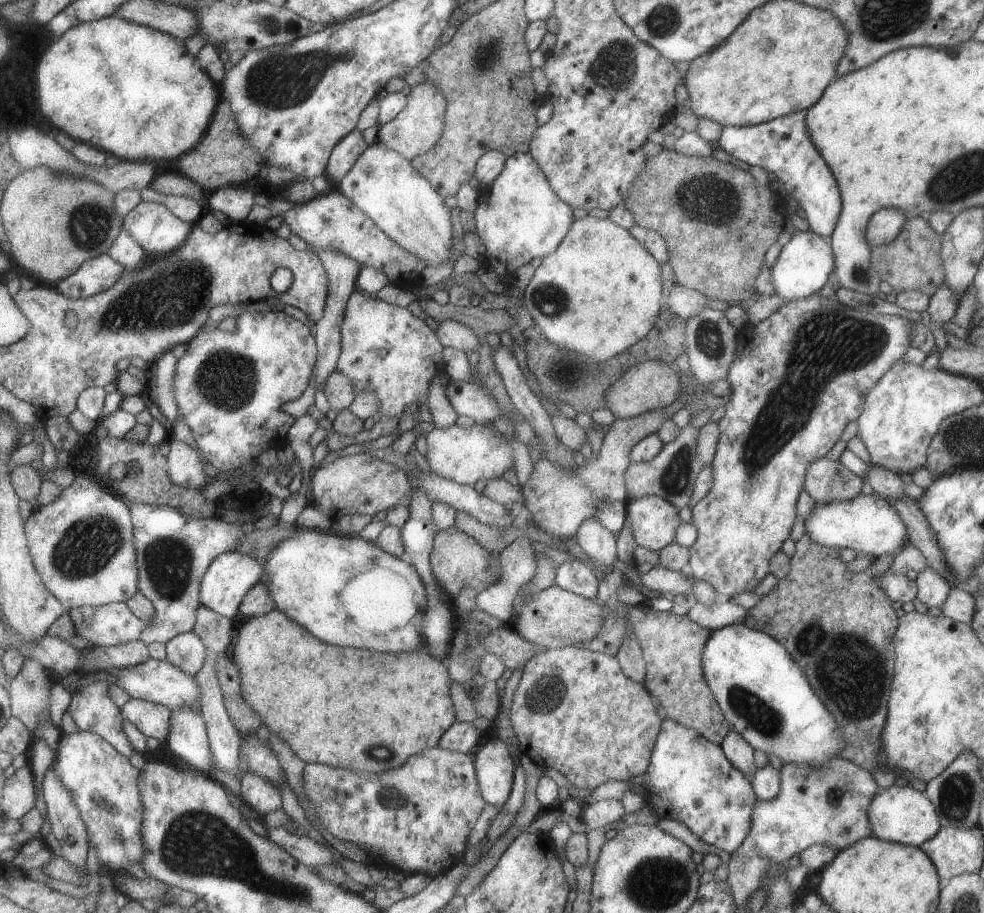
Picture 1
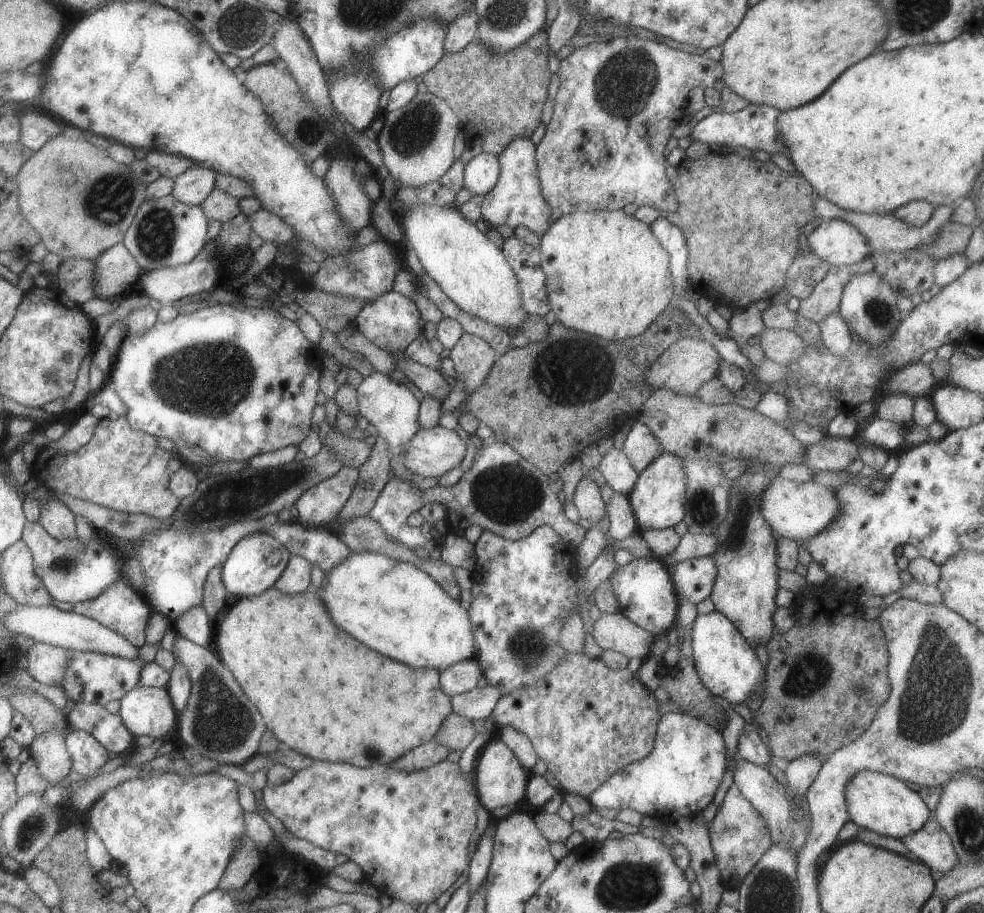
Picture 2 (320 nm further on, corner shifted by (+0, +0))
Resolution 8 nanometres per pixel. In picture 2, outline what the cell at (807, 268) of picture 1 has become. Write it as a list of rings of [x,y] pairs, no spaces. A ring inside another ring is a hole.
[[[822,219],[821,224],[807,236],[807,248],[807,253],[835,268],[863,261],[871,254],[863,236],[837,219]]]

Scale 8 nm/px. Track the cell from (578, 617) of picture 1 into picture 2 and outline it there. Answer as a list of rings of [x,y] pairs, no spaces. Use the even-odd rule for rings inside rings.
[[[620,611],[613,614],[600,613],[599,618],[591,624],[591,636],[599,648],[618,652],[627,659],[639,658],[641,662],[648,658],[649,648],[653,642],[653,636],[627,620]]]

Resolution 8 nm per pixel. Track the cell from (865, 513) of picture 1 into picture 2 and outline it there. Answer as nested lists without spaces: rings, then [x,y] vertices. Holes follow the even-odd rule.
[[[776,475],[769,488],[761,492],[761,516],[769,524],[773,533],[793,540],[800,545],[803,540],[811,540],[823,528],[829,528],[833,520],[839,516],[839,504],[832,488],[815,482],[793,482]]]

